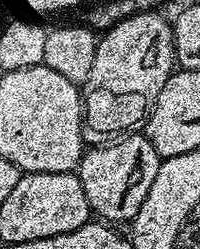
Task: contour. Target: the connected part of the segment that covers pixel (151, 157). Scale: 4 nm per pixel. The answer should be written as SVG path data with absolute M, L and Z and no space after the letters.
M136 134L121 135L119 138L113 139L116 140L113 144L100 144L97 148L89 147L80 158L78 175L82 182L82 190L86 190L86 202L101 221L132 221L138 214L142 202L146 202L146 194L150 194L150 186L154 183L154 174L158 174L158 170L160 169L162 157L156 153L154 146L148 140L147 135L132 135Z

